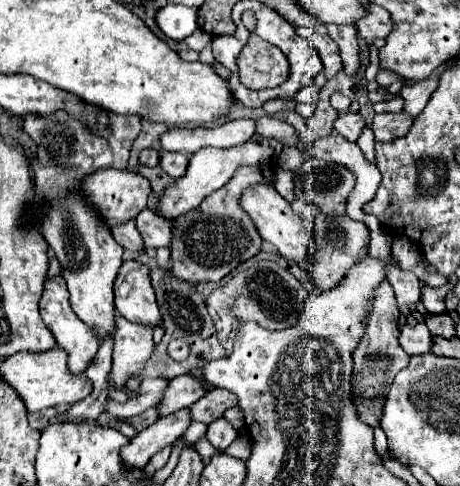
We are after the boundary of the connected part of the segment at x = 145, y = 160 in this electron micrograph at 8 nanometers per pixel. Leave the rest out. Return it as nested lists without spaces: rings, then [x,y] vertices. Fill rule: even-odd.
[[[143,149],[139,155],[139,163],[145,167],[155,167],[159,165],[159,153],[155,149]]]

